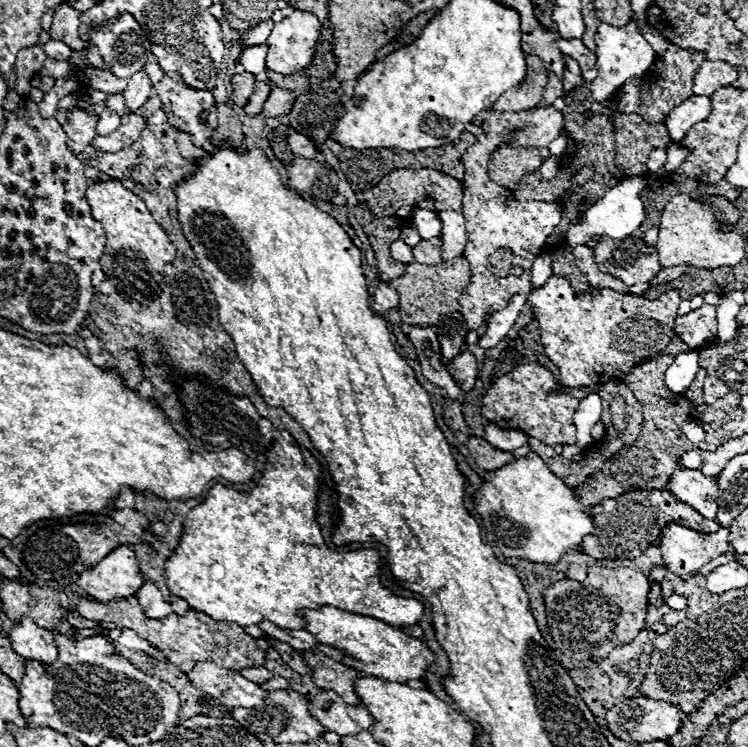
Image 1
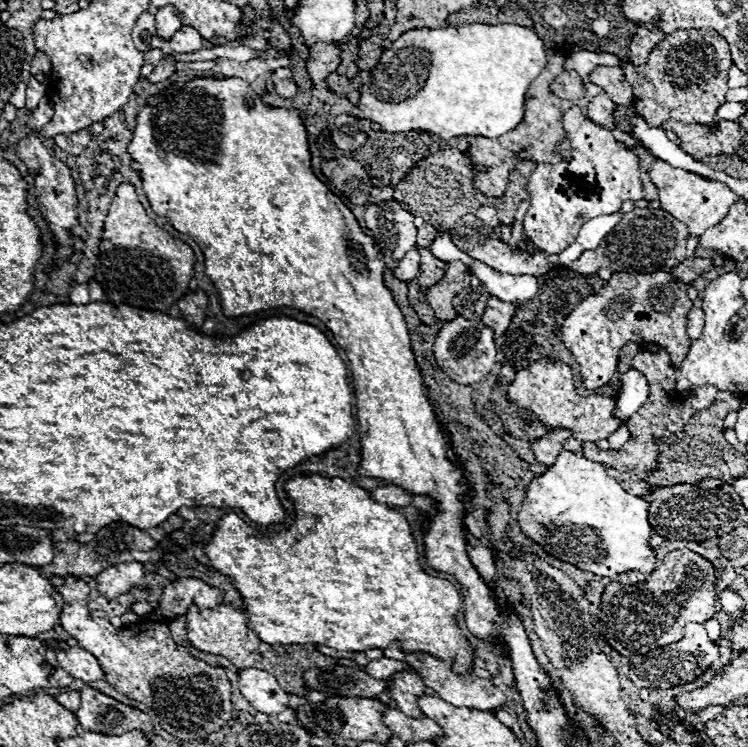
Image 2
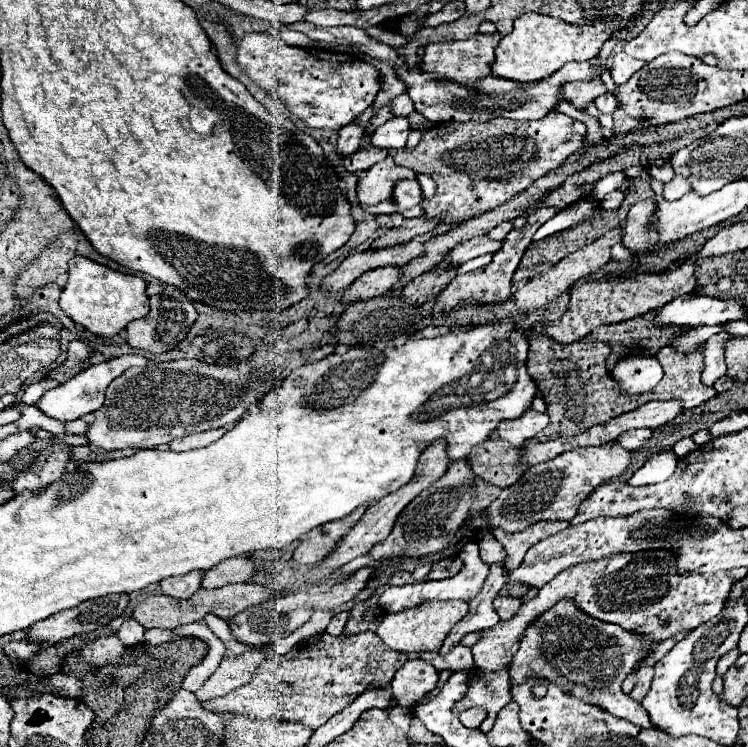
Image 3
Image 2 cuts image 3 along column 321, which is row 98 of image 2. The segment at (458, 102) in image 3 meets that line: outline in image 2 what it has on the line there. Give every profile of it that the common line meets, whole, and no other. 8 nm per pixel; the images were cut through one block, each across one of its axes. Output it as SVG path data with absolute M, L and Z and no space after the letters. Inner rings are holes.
M34 76L28 80L28 88L26 88L26 108L34 110L38 106L38 102L44 98L46 94L46 86L40 84Z

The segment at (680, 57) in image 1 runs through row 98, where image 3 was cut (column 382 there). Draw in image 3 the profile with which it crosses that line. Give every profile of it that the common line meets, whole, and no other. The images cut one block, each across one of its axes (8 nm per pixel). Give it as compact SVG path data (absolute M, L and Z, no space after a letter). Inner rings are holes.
M372 631L338 637L324 632L300 642L284 656L264 660L246 686L232 690L232 694L224 698L206 702L204 708L212 712L238 712L252 718L276 716L280 720L308 724L316 730L368 686L388 686L406 660L410 660L410 654L388 648Z

